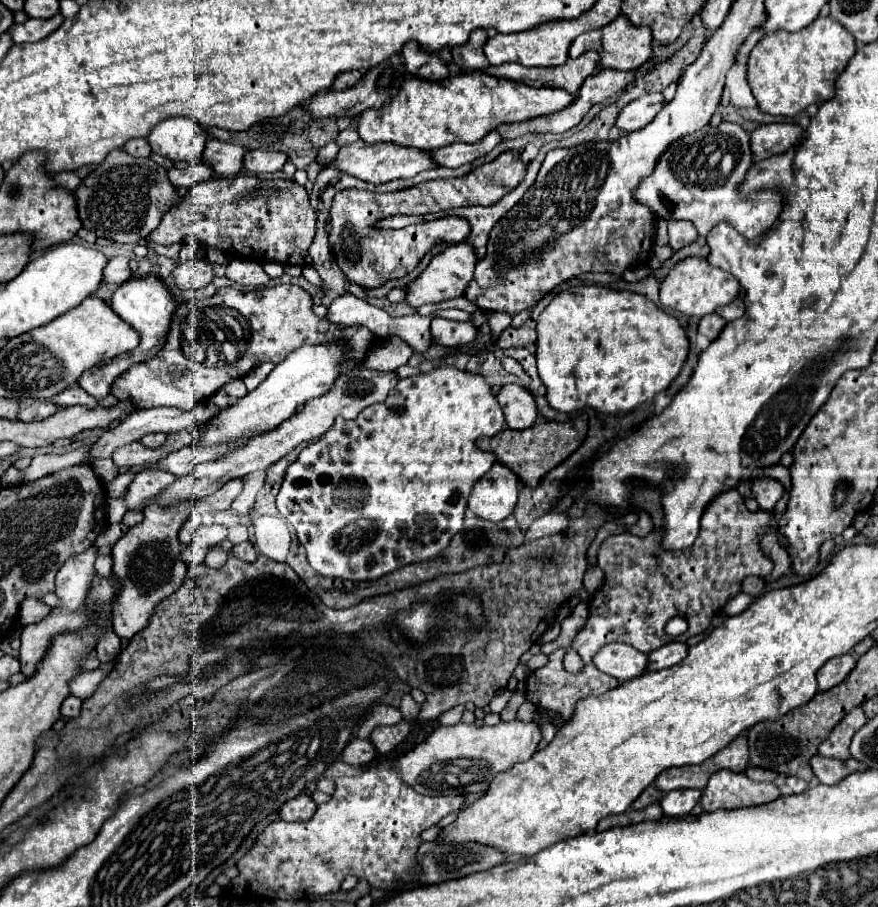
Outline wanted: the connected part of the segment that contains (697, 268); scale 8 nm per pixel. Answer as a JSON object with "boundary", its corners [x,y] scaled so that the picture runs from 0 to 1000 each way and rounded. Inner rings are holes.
{"boundary":[[[786,282],[777,289],[772,289],[759,304],[759,309],[754,309],[752,313],[752,333],[759,340],[772,342],[781,348],[790,348],[790,351],[800,351],[811,346],[818,337],[825,337],[829,333],[834,333],[843,322],[843,313],[838,307],[834,307],[831,302],[827,302],[820,295],[811,295],[802,284],[795,282]]]}

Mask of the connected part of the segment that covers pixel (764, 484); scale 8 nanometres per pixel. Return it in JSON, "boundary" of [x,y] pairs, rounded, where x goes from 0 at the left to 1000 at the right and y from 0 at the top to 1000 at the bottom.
{"boundary":[[[861,527],[856,531],[856,547],[866,556],[866,560],[872,564],[882,560],[882,556],[891,549],[891,545],[893,545],[893,536],[882,527],[868,527],[868,529]]]}

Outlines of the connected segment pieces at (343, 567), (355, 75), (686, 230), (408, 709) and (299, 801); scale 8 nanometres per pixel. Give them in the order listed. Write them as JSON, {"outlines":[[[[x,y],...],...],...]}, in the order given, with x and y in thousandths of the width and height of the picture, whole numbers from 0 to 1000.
{"outlines":[[[[506,404],[506,406],[497,406],[492,410],[485,410],[485,412],[474,412],[474,415],[467,415],[467,417],[458,417],[451,423],[451,428],[444,430],[444,437],[437,443],[417,450],[415,454],[408,456],[405,463],[399,463],[399,465],[387,463],[364,485],[360,485],[358,490],[349,492],[342,498],[339,507],[335,512],[330,512],[330,516],[326,518],[321,538],[314,547],[317,564],[335,580],[342,600],[349,604],[351,620],[360,631],[364,631],[367,635],[394,637],[394,639],[428,639],[428,637],[433,637],[437,633],[444,633],[446,628],[458,626],[462,622],[483,620],[483,617],[494,615],[497,611],[501,611],[510,602],[515,591],[519,587],[524,587],[528,564],[531,564],[531,553],[533,553],[538,536],[565,509],[565,503],[558,503],[558,498],[551,498],[551,496],[542,494],[540,487],[547,481],[560,481],[560,479],[567,479],[569,474],[574,474],[574,456],[572,456],[572,450],[567,448],[563,430],[554,423],[554,419],[549,415],[535,412],[531,408],[522,408],[519,404]]],[[[399,77],[399,79],[390,79],[387,84],[383,84],[380,93],[376,95],[376,99],[390,99],[390,97],[399,97],[405,93],[405,88],[412,86],[410,77]]],[[[761,243],[761,260],[763,260],[763,271],[768,276],[774,276],[788,269],[795,262],[795,256],[784,243]]],[[[462,765],[462,767],[458,770],[458,774],[456,774],[456,785],[458,785],[458,789],[469,796],[469,794],[476,789],[476,783],[478,783],[478,778],[472,774],[472,770],[469,770],[467,765]]],[[[344,873],[337,880],[321,886],[319,902],[326,906],[349,906],[358,900],[358,895],[360,895],[360,884]]]]}

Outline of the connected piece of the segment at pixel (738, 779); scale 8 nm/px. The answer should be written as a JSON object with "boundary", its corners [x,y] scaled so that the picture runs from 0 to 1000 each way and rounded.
{"boundary":[[[822,849],[809,856],[809,862],[800,873],[797,889],[802,895],[834,893],[872,886],[886,878],[888,871],[882,862],[860,862],[847,853]]]}

